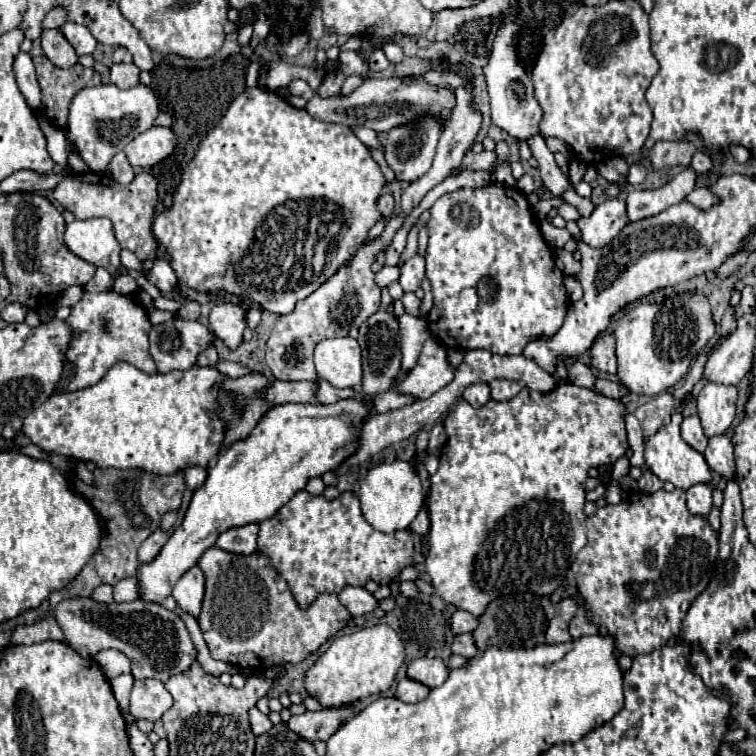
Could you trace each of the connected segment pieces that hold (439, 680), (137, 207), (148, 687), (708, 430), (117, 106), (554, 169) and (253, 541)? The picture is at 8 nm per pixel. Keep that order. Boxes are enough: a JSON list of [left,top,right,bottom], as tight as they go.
[[407,658,449,688],[53,172,159,260],[131,680,173,720],[697,382,737,438],[65,84,159,172],[527,134,569,196],[215,524,259,554]]

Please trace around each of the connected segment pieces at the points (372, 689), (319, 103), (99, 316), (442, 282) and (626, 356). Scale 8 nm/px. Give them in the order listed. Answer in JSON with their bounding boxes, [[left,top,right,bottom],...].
[[305,626,405,708],[305,76,455,134],[65,290,155,390],[427,184,569,356],[615,290,715,396]]

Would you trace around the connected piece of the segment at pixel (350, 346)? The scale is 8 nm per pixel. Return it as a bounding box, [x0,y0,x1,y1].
[315,338,361,388]

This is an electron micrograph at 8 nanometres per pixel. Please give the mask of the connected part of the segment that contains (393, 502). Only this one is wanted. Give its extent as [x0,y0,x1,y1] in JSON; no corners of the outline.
[359,460,425,532]

